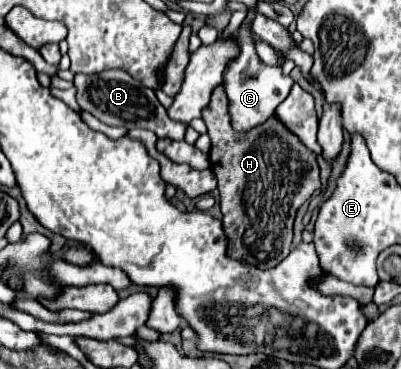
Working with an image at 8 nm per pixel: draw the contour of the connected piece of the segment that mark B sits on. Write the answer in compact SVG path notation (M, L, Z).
M107 70L99 74L75 74L73 84L77 88L77 104L81 110L91 112L97 120L109 126L125 126L125 128L147 128L155 132L159 138L183 140L185 124L175 122L167 116L165 108L157 100L155 92L145 88L139 80L131 78L123 70Z

